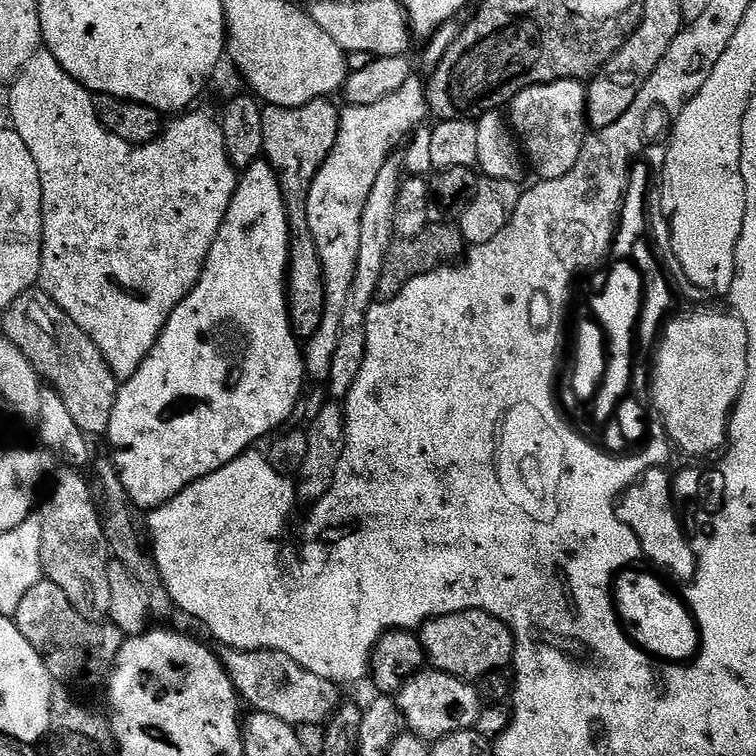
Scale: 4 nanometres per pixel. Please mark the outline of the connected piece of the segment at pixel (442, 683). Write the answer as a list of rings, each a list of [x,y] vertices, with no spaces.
[[[421,670],[404,682],[403,688],[398,693],[400,713],[404,715],[407,731],[413,736],[421,736],[429,742],[442,738],[446,734],[454,734],[458,730],[476,727],[476,719],[480,717],[482,701],[475,692],[473,685],[466,680],[459,680],[457,676],[451,676],[445,672],[435,670]]]

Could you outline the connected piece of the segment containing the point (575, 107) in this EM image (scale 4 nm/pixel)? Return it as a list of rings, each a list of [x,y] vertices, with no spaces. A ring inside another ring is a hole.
[[[559,80],[530,86],[512,97],[510,123],[531,171],[533,168],[540,180],[562,178],[574,170],[584,142],[590,136],[588,89],[579,80]]]

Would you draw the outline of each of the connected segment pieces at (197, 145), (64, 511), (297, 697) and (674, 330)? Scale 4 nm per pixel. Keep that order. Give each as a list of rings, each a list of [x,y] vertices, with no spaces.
[[[46,50],[36,52],[34,58],[30,58],[24,73],[14,81],[10,91],[12,93],[8,96],[8,112],[12,115],[11,127],[20,135],[22,142],[26,142],[30,154],[34,154],[34,162],[38,166],[42,182],[44,249],[40,263],[39,287],[67,316],[74,318],[74,322],[78,322],[78,326],[82,326],[82,330],[86,330],[88,336],[91,336],[98,350],[102,350],[117,381],[129,380],[138,370],[138,366],[142,366],[150,350],[154,350],[154,342],[158,342],[170,314],[174,314],[174,310],[191,294],[192,287],[198,282],[206,258],[210,254],[210,246],[214,246],[214,238],[226,218],[228,207],[236,193],[238,172],[228,159],[221,125],[215,119],[212,121],[210,117],[192,110],[187,114],[177,115],[173,119],[176,121],[169,128],[167,125],[152,143],[139,146],[127,144],[125,140],[110,134],[100,125],[93,93],[83,88],[74,78],[70,78],[70,74],[66,74],[66,70],[62,70],[60,63]]]
[[[59,467],[54,476],[54,486],[43,506],[39,511],[40,529],[42,530],[42,542],[40,543],[40,565],[45,579],[52,581],[66,592],[72,606],[84,618],[99,623],[109,617],[112,591],[108,579],[109,566],[112,555],[109,550],[108,539],[102,521],[99,507],[94,504],[96,499],[93,487],[83,477],[79,469]]]
[[[224,648],[219,653],[219,658],[224,664],[224,669],[232,675],[241,701],[249,709],[272,714],[293,726],[327,725],[342,703],[341,685],[332,680],[318,678],[318,674],[310,674],[310,670],[298,666],[294,658],[286,658],[286,654],[281,652],[243,652],[237,648]]]
[[[687,316],[679,319],[672,328],[668,328],[668,342],[664,346],[664,356],[660,356],[656,396],[664,412],[664,428],[680,450],[682,448],[696,456],[718,452],[716,444],[722,440],[726,410],[735,407],[748,379],[749,338],[746,326],[738,316],[728,316]]]

